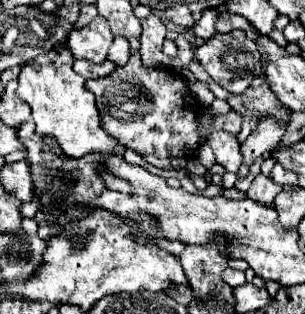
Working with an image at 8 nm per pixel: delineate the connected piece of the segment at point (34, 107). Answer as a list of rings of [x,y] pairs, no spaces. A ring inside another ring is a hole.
[[[59,47],[57,51],[29,61],[19,73],[17,95],[29,103],[37,133],[55,137],[67,157],[81,159],[89,153],[113,153],[117,141],[105,133],[95,97],[85,89],[85,79],[73,71],[73,55],[67,47]]]

